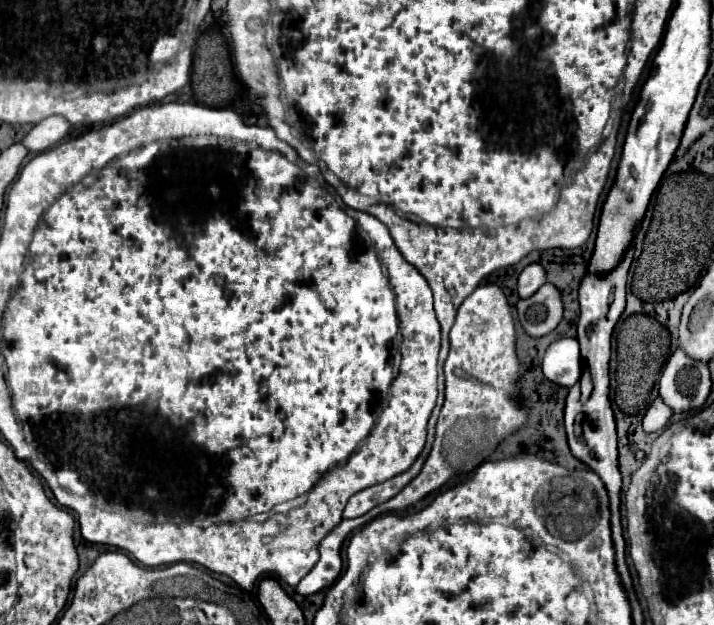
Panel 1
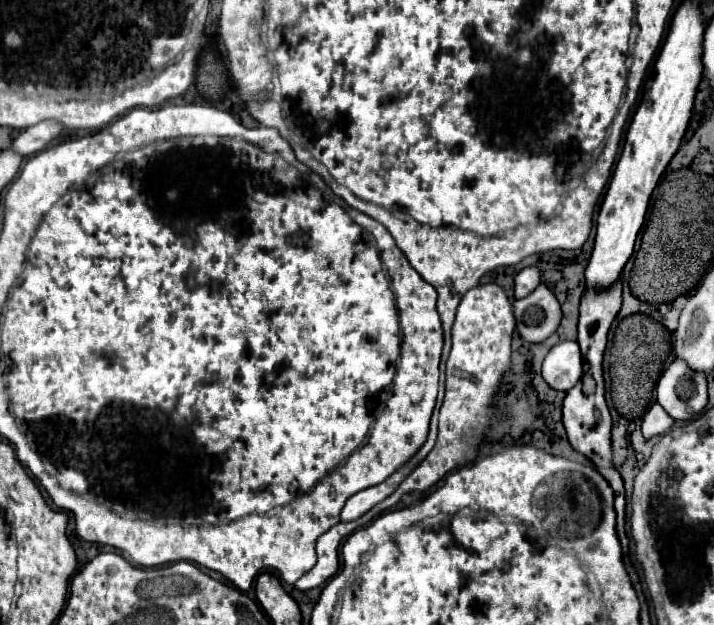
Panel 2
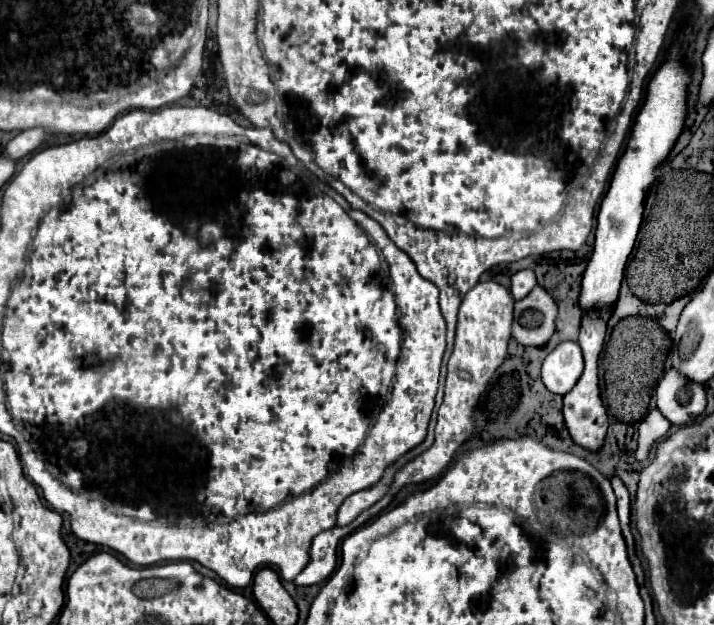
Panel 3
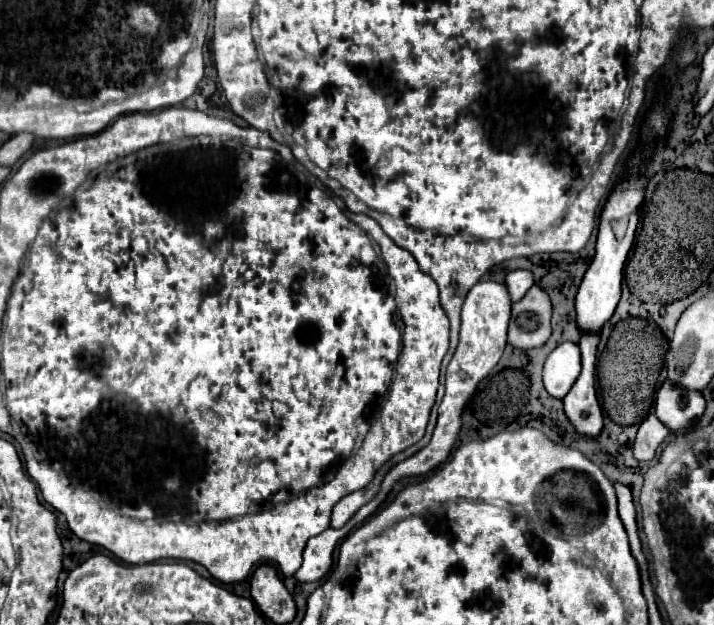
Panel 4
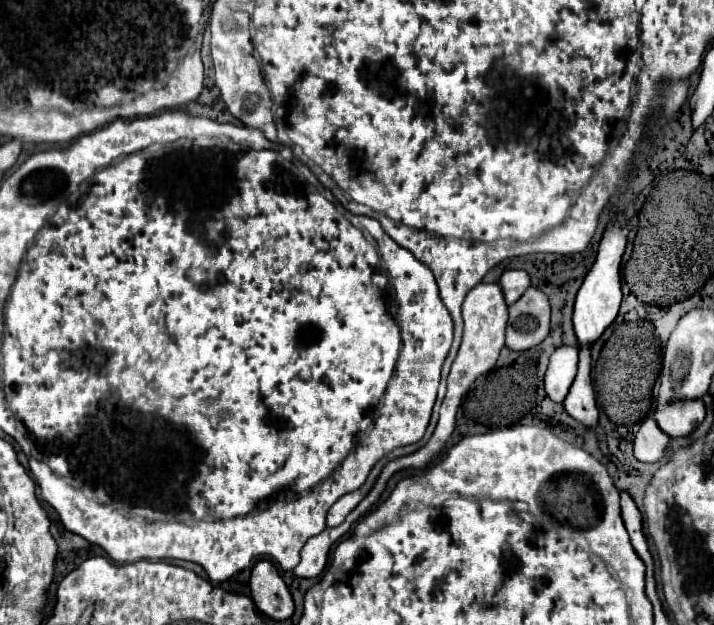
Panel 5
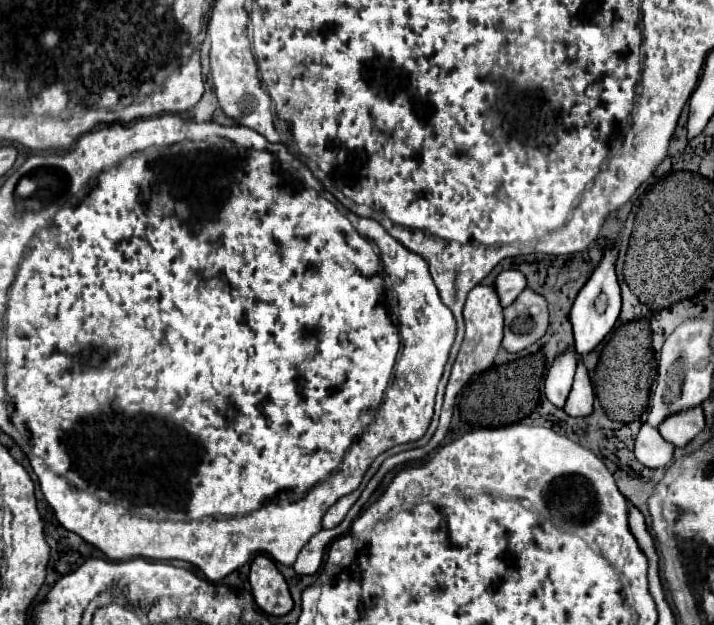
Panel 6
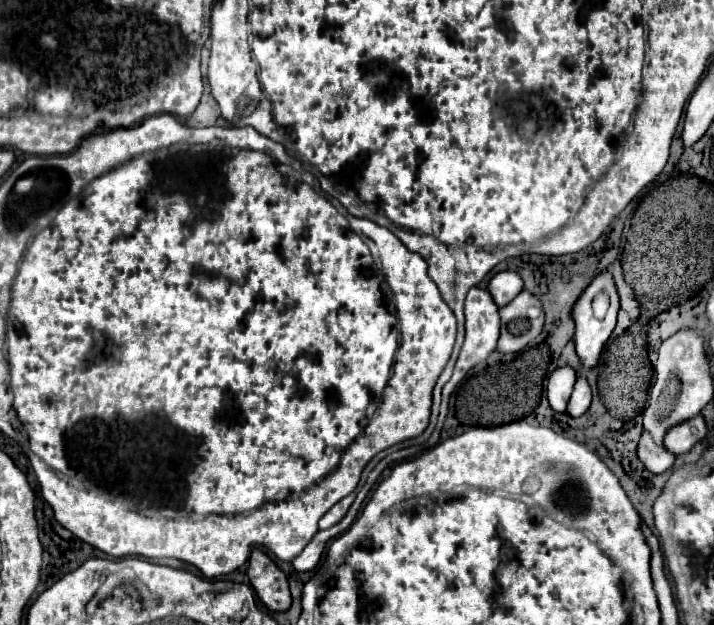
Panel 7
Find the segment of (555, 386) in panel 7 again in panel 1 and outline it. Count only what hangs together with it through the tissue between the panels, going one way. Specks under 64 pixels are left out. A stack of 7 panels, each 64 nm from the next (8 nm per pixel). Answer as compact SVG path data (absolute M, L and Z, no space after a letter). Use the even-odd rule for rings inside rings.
M576 338L554 340L544 354L542 372L550 382L572 388L582 376L582 358L578 340Z

